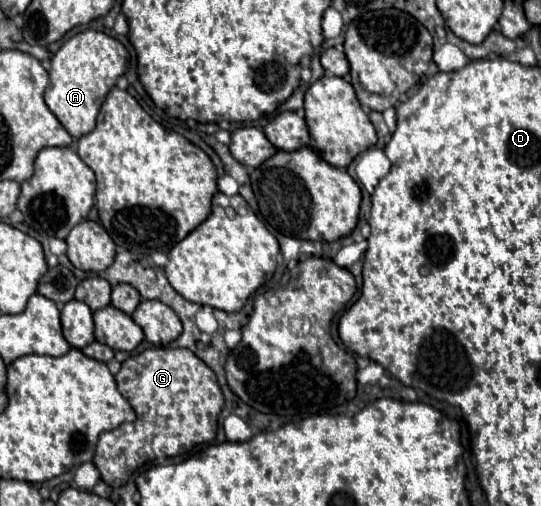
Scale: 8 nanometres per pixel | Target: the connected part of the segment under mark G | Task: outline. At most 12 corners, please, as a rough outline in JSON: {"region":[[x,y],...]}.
{"region":[[190,349],[116,373],[136,421],[98,439],[120,487],[134,469],[214,441],[224,397]]}

